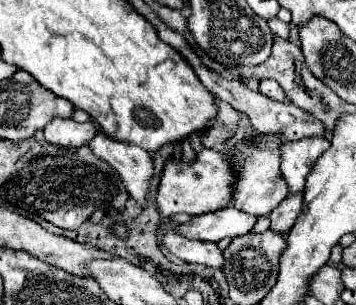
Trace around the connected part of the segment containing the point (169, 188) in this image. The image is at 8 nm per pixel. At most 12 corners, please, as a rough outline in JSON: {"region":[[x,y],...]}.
{"region":[[227,157],[165,161],[157,211],[203,215],[231,201]]}

